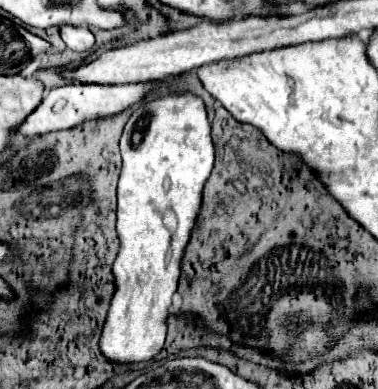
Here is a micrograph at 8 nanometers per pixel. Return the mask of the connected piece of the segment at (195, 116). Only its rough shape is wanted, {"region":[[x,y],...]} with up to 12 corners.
{"region":[[194,95],[128,119],[100,351],[152,359],[214,165]]}

